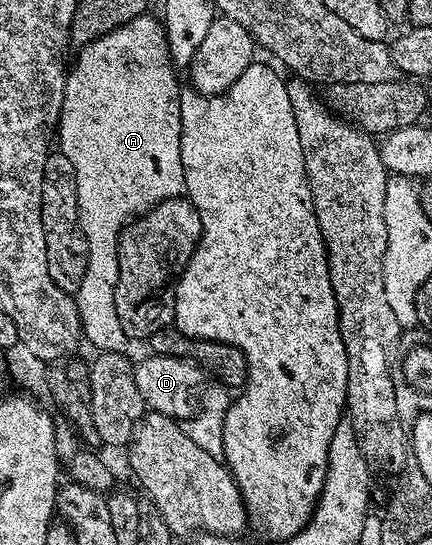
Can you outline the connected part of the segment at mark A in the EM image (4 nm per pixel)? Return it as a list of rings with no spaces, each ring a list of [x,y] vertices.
[[[150,17],[134,18],[77,51],[78,59],[72,62],[66,75],[64,104],[56,127],[56,142],[62,145],[60,152],[72,160],[76,172],[78,223],[86,241],[86,267],[76,291],[82,337],[103,354],[126,354],[132,346],[132,340],[124,328],[120,328],[116,316],[116,284],[120,276],[118,237],[138,215],[164,200],[180,198],[186,193],[184,164],[180,160],[182,90],[178,86],[179,71],[170,56],[165,25]]]

